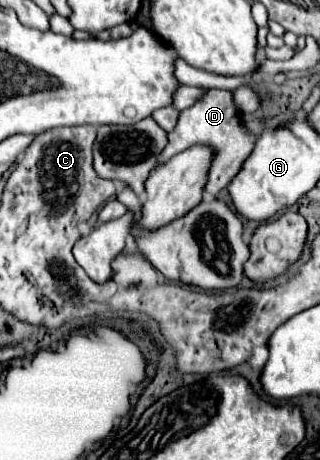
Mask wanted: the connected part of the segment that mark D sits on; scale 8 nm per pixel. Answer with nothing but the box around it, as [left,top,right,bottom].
[158,90,254,196]

